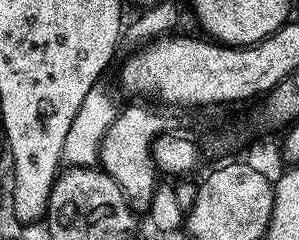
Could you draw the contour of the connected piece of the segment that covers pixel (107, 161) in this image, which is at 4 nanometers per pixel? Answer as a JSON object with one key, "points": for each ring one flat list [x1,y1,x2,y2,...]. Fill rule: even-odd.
{"points":[[133,106,118,115,102,140,99,151,100,167,119,184,138,216,148,215,153,207,154,194,159,185,159,171,153,156,153,145,164,130,163,120,155,111,145,106]]}

